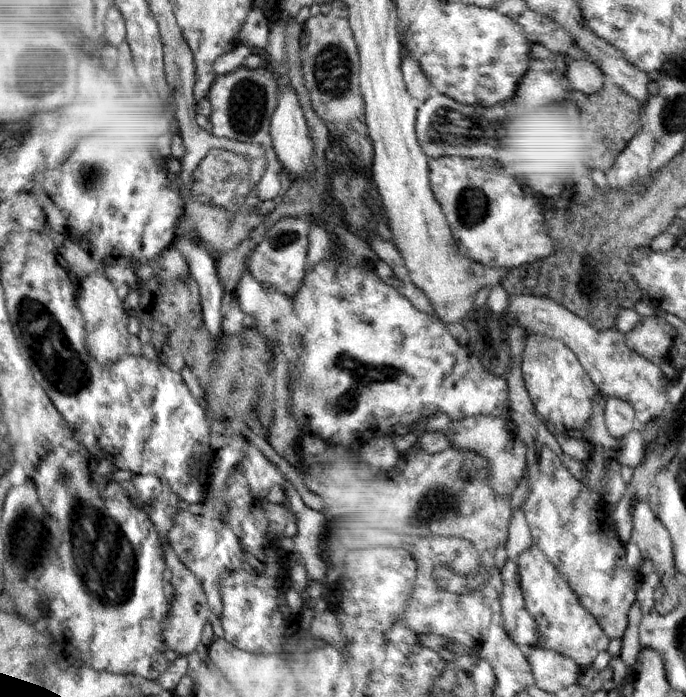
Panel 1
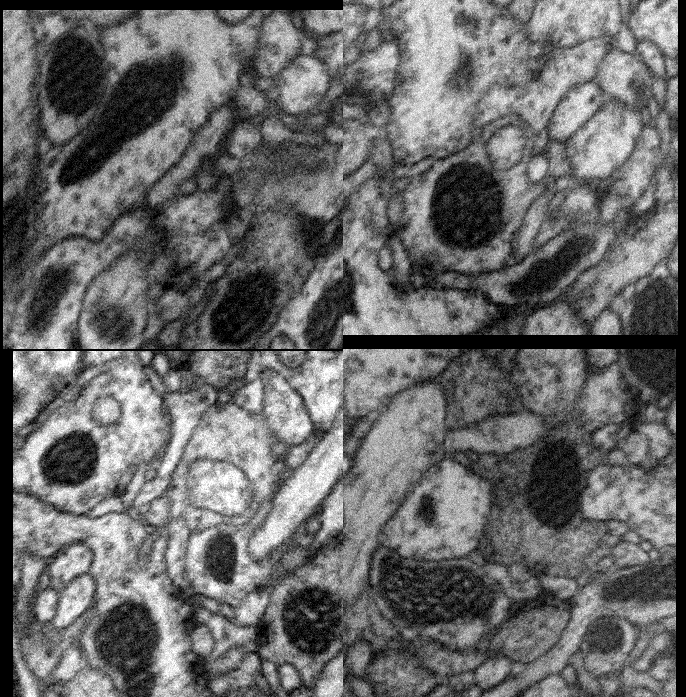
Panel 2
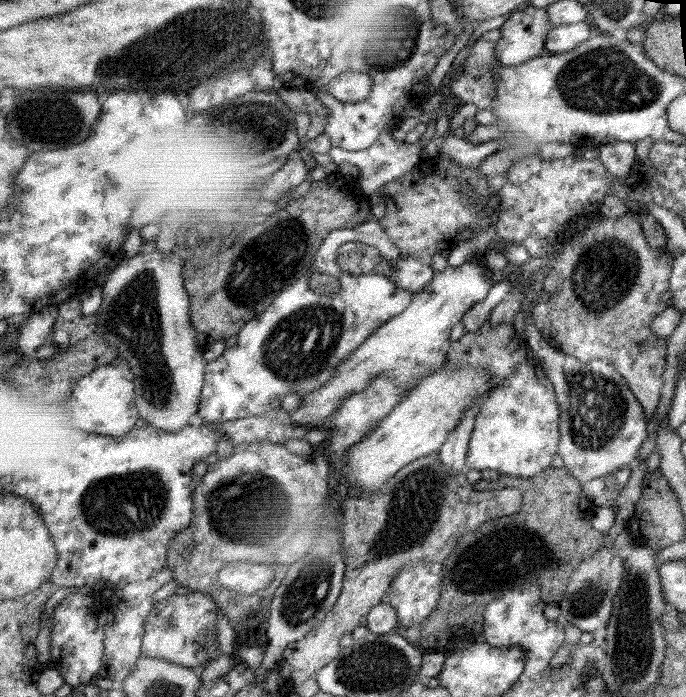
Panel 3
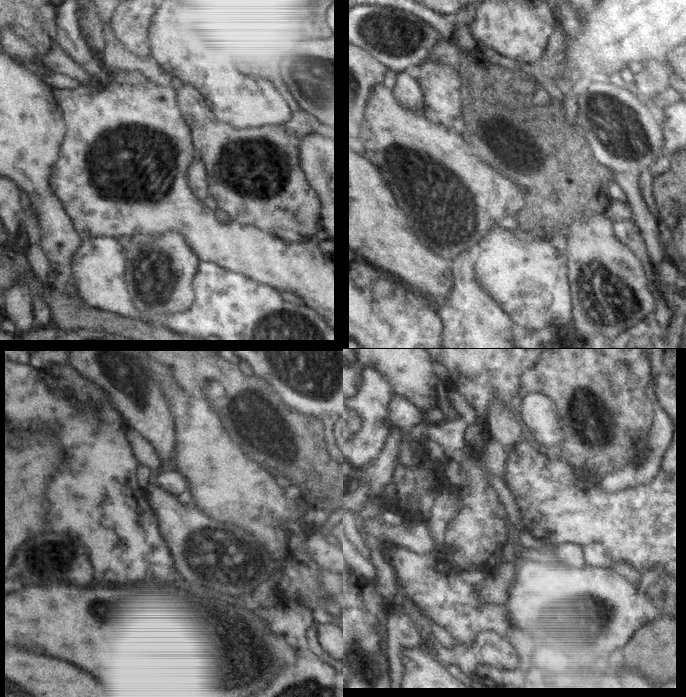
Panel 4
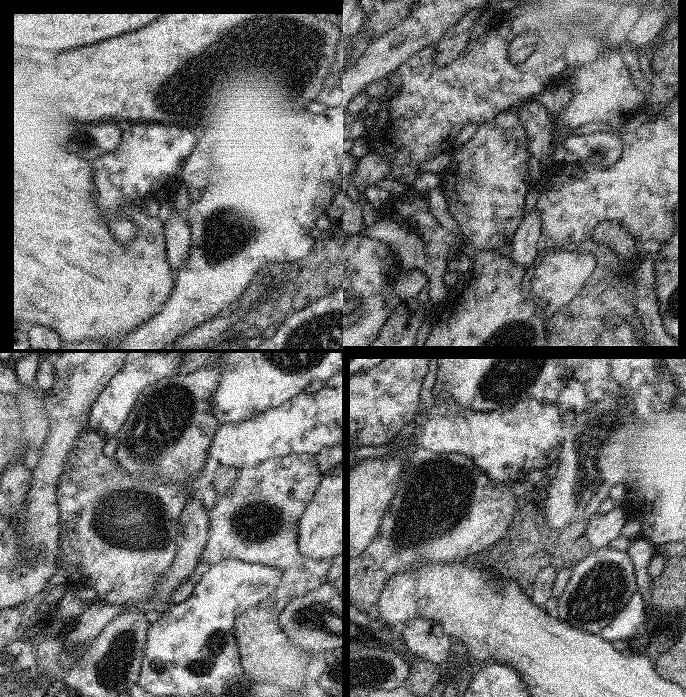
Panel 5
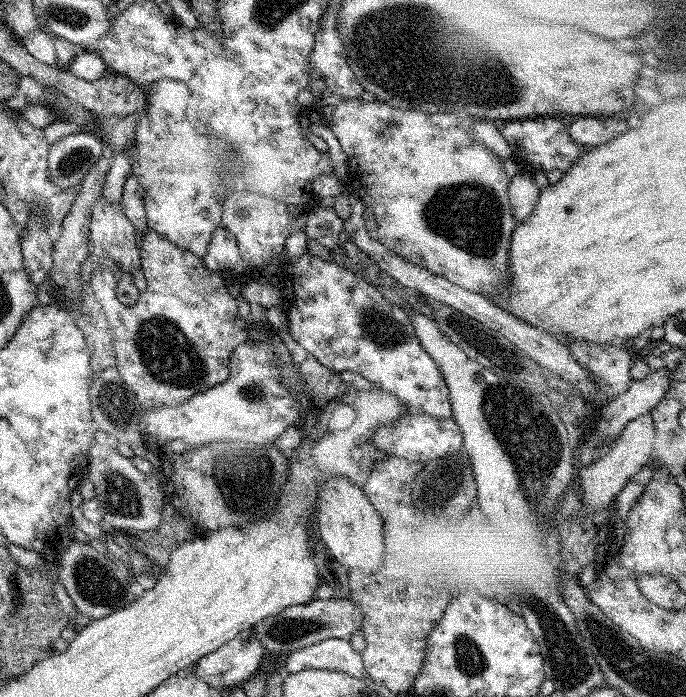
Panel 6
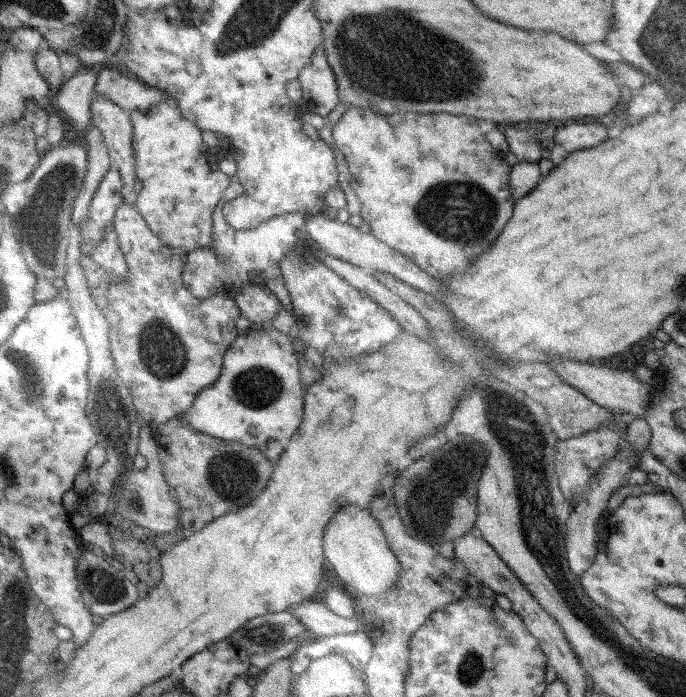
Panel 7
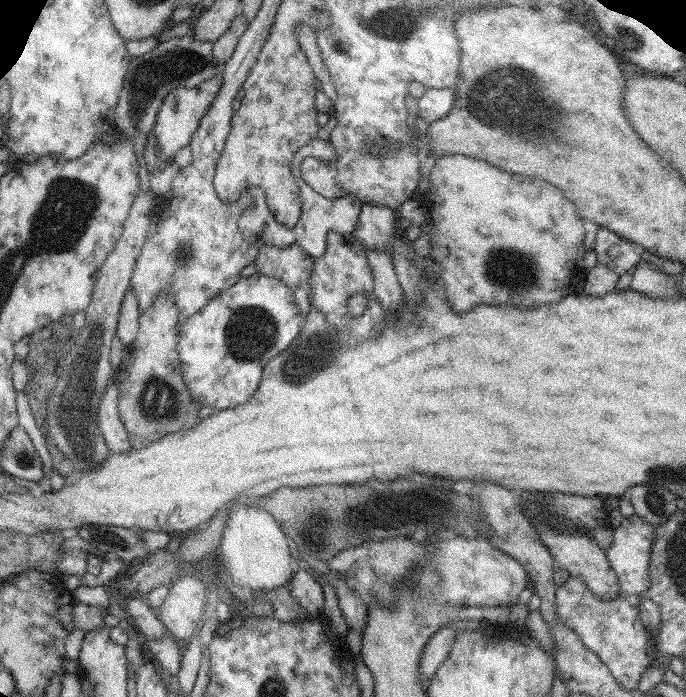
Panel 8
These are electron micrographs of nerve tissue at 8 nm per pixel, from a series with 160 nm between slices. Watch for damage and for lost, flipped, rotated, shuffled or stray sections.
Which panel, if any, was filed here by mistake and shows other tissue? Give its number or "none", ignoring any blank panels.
none

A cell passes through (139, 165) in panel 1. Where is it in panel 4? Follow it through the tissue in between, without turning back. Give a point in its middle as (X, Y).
(355, 609)

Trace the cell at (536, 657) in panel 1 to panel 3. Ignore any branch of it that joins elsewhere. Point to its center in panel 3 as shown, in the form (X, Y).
(155, 685)

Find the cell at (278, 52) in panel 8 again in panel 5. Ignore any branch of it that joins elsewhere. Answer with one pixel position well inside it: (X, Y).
(485, 186)

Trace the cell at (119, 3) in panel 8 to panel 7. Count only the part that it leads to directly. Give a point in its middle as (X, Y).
(18, 81)

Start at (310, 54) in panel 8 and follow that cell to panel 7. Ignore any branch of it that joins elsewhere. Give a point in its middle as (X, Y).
(130, 93)

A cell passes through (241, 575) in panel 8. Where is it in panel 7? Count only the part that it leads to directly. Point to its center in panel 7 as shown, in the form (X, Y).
(354, 543)

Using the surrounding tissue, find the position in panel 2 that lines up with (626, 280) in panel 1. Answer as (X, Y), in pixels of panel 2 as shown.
(585, 484)

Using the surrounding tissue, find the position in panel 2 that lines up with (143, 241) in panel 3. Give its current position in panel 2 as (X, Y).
(210, 174)

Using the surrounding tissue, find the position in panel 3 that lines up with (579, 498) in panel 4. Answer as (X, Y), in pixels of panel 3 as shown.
(598, 205)

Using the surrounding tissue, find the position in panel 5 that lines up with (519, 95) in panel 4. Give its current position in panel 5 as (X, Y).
(502, 621)

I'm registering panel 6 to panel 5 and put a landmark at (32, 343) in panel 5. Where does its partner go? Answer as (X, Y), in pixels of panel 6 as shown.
(667, 329)

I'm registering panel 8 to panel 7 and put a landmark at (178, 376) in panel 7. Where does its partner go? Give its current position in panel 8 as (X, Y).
(186, 288)

